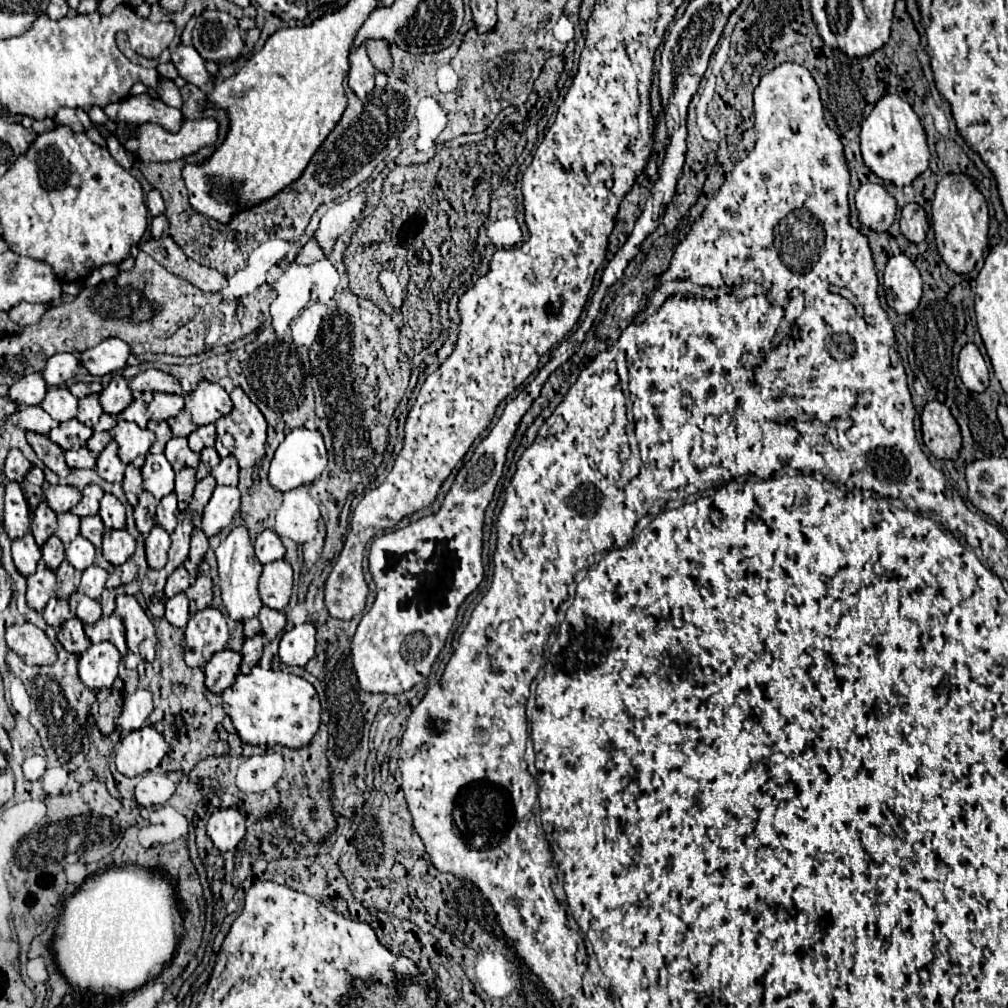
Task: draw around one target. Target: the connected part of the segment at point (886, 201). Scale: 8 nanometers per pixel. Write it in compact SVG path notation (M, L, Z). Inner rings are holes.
M863 184L855 194L857 218L873 232L885 232L895 218L895 200L881 184Z

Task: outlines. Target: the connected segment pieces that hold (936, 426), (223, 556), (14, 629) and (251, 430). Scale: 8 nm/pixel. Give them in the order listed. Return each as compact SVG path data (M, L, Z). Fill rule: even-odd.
M937 400L927 402L921 412L923 442L939 460L957 460L961 448L959 424L949 408Z
M235 526L229 532L229 536L223 538L221 544L215 548L215 556L217 556L217 564L219 564L221 596L223 596L223 604L229 612L229 616L233 620L249 620L249 618L257 616L259 610L263 608L263 602L261 602L261 596L257 590L257 582L259 582L263 564L257 562L249 530L245 526Z
M31 622L9 626L7 646L19 654L27 664L53 664L57 660L57 650L47 634Z
M235 388L231 392L231 400L233 400L231 414L227 414L227 416L223 416L215 422L217 424L217 444L215 444L215 448L217 448L221 458L235 456L241 468L249 468L265 456L267 422L265 422L263 414L259 412L259 408L247 398L247 394L241 388Z

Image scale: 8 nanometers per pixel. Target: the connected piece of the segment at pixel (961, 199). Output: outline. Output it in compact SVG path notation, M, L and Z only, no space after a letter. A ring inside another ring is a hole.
M949 174L937 184L931 218L933 218L937 250L947 268L955 274L969 274L975 268L977 260L983 258L983 250L987 248L987 228L989 228L987 202L983 194L973 186L969 176Z

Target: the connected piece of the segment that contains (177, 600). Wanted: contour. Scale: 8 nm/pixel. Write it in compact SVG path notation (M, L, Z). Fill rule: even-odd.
M177 594L177 596L167 600L167 604L165 604L165 618L177 628L185 628L187 626L189 600L185 598L185 594Z

